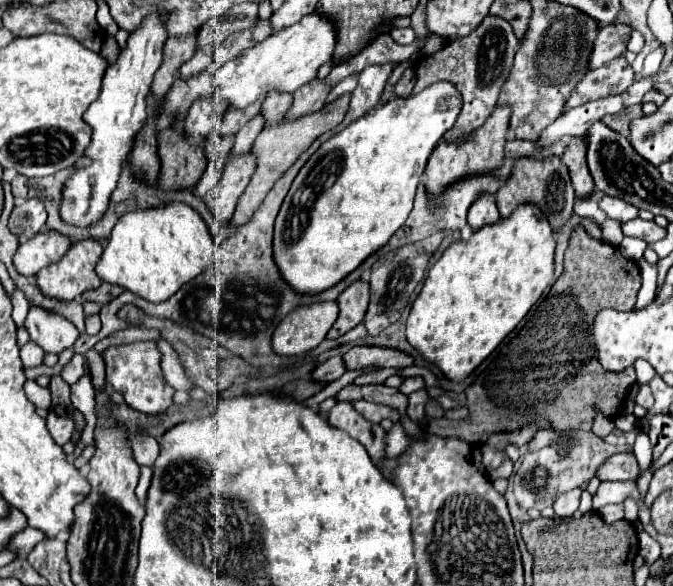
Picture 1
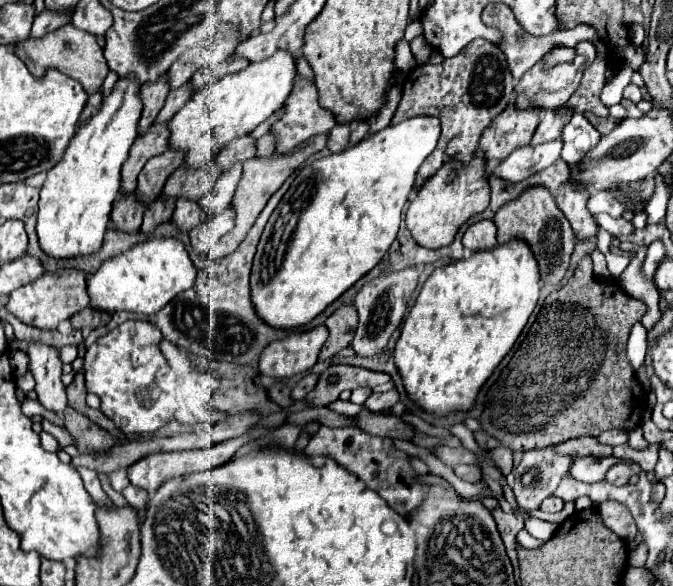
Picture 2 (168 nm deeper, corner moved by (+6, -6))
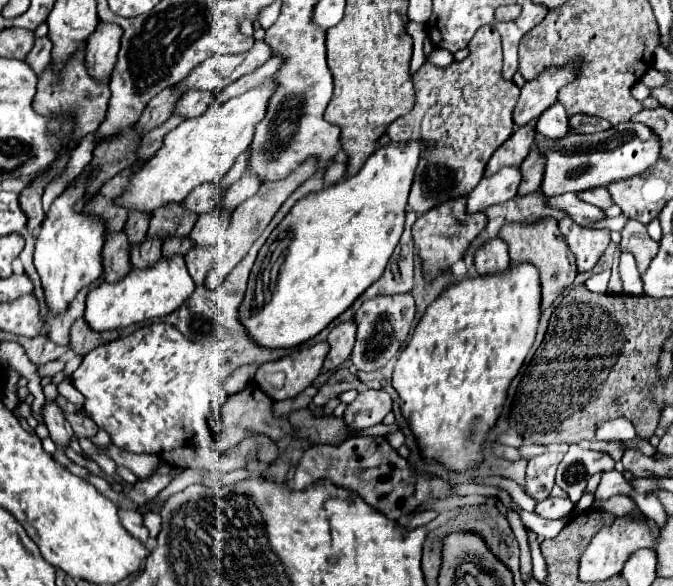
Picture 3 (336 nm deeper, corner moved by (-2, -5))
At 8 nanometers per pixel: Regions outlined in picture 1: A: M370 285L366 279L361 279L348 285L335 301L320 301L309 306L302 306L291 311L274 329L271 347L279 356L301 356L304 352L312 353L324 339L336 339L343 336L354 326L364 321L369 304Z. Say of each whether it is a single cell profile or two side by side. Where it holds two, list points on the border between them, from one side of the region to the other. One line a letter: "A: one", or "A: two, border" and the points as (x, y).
A: two, border (335, 301), (338, 313), (326, 335), (327, 337)

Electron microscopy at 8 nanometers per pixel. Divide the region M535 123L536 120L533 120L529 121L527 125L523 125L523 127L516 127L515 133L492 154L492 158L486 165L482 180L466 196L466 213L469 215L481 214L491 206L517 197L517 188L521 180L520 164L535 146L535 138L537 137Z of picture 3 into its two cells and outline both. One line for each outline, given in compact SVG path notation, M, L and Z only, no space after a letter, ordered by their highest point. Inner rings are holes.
M533 120L523 127L516 127L515 133L492 154L483 177L492 177L503 167L520 167L520 164L535 146L535 138L537 137L535 123L536 120Z
M503 167L492 177L483 177L466 196L466 213L481 214L491 206L517 197L520 180L520 168L514 167Z

